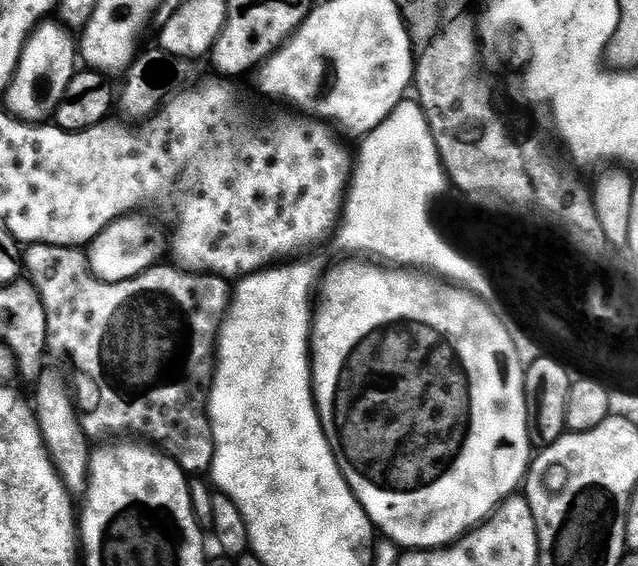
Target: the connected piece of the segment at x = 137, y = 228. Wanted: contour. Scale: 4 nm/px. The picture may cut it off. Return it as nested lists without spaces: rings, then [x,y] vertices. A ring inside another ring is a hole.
[[[142,215],[120,217],[107,225],[92,242],[89,242],[84,255],[90,274],[106,283],[118,283],[139,277],[155,268],[164,253],[168,251],[168,237]]]

